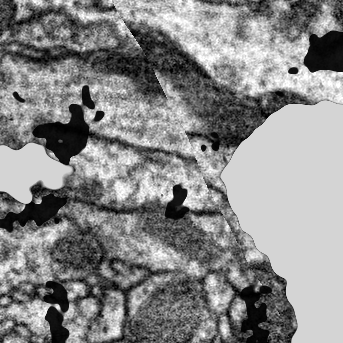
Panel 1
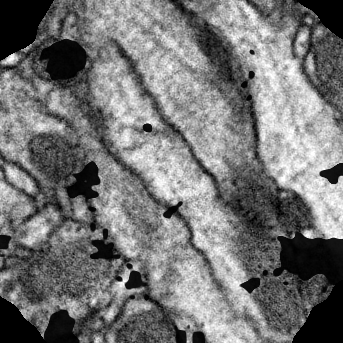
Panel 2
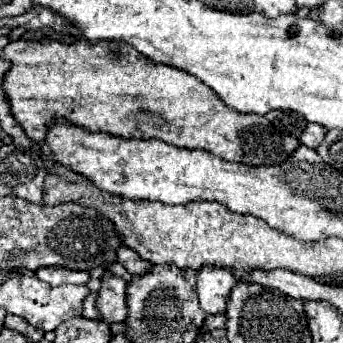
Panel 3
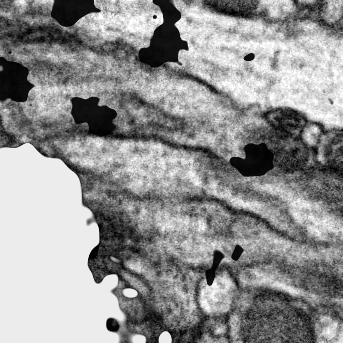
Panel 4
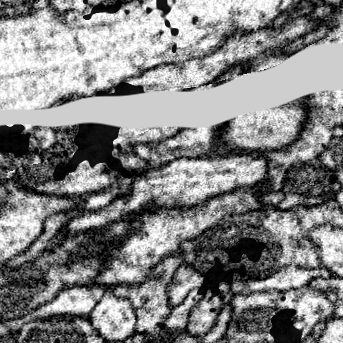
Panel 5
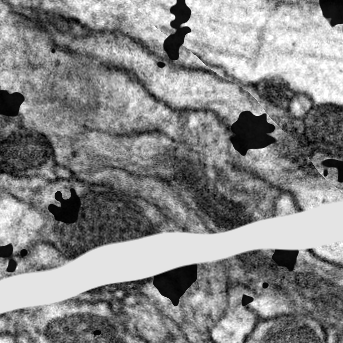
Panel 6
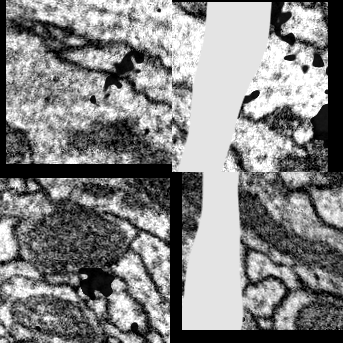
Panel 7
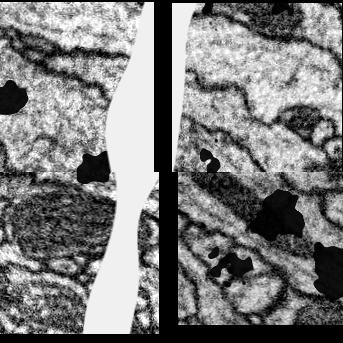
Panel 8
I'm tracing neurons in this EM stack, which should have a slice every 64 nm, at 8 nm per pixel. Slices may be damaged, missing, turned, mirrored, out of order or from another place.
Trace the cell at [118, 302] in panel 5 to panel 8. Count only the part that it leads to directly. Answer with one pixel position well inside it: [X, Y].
[254, 295]

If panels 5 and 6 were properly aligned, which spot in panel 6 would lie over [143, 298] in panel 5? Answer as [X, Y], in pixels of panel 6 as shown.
[199, 305]

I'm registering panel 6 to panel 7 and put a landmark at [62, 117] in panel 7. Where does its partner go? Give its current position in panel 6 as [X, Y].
[84, 124]

